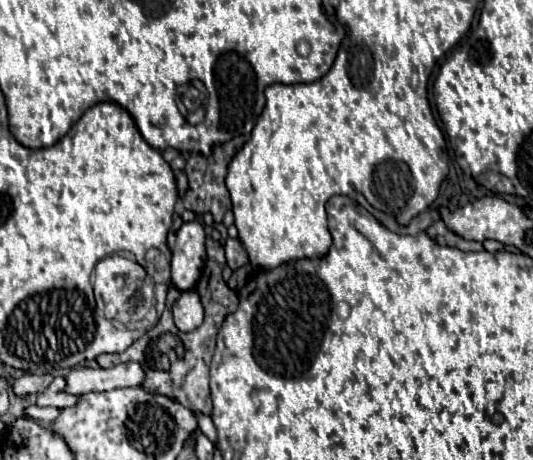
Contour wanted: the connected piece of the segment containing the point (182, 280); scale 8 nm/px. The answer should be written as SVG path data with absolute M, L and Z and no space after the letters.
M198 221L184 223L176 233L176 247L170 261L172 283L180 291L196 285L206 261L206 234Z

